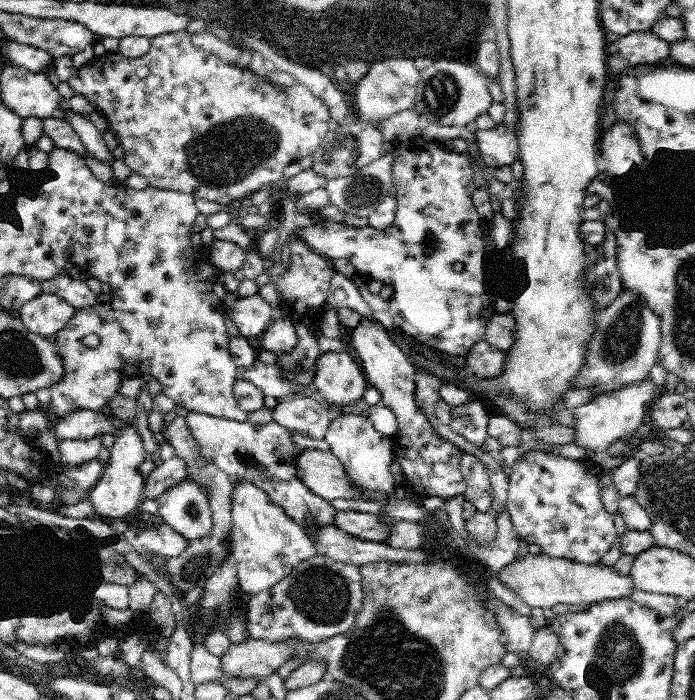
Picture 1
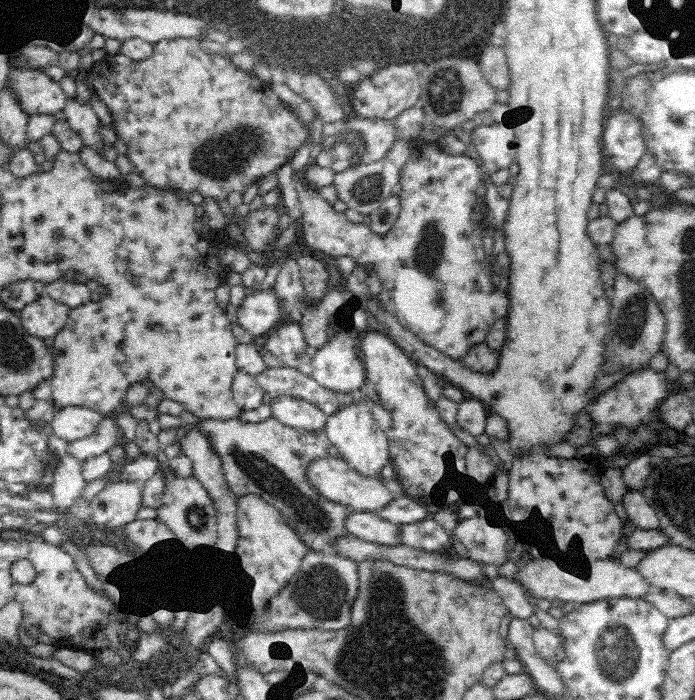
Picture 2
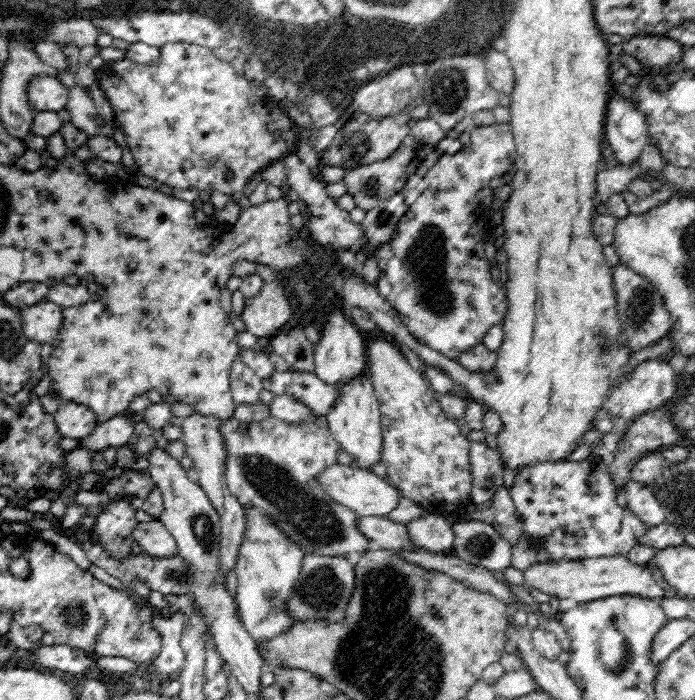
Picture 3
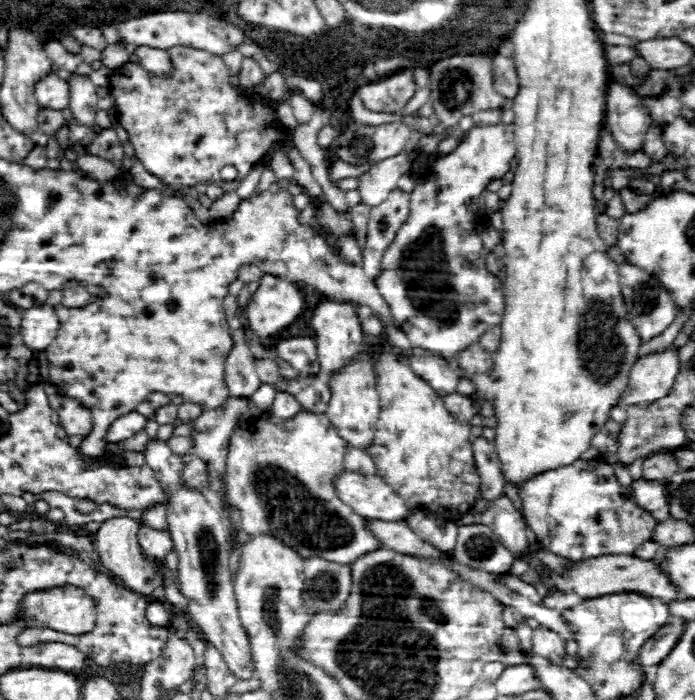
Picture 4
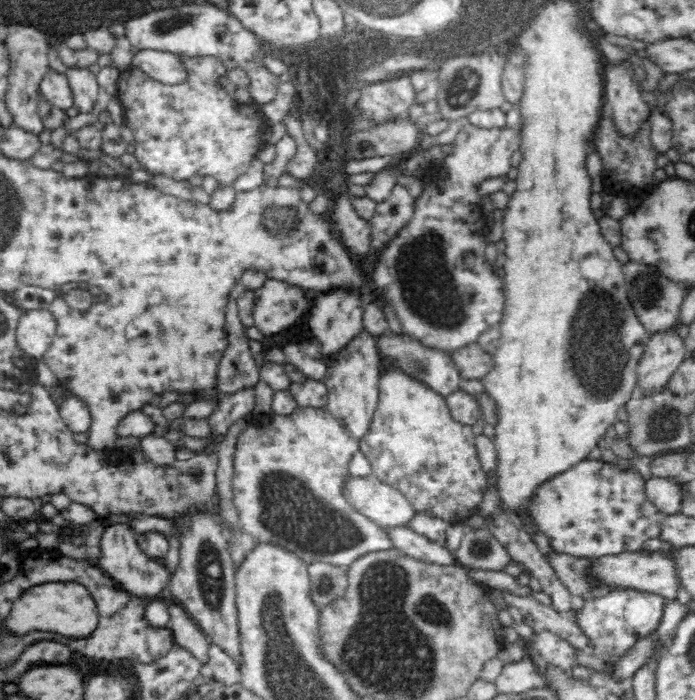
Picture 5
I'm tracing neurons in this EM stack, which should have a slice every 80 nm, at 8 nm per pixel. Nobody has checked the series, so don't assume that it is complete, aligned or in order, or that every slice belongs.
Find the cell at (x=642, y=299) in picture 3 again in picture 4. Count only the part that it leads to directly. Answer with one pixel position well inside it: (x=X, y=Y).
(x=649, y=310)

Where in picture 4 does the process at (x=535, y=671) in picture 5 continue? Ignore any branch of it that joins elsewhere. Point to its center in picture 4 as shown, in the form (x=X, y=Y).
(x=516, y=681)

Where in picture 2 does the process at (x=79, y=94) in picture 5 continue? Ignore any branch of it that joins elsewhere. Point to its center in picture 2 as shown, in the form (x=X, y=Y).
(x=80, y=116)

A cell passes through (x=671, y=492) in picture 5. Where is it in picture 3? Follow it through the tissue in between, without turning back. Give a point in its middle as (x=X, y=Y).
(x=640, y=502)

